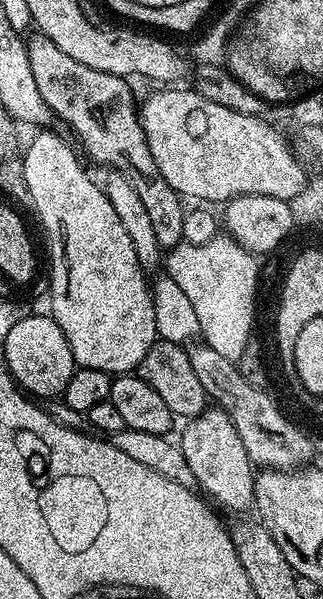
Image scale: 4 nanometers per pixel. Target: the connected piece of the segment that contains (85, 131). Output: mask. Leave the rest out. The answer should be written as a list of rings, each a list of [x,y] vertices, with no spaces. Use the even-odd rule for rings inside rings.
[[[33,31],[31,35],[32,37],[29,35],[26,40],[30,70],[34,73],[34,83],[38,85],[38,94],[42,94],[42,100],[46,102],[58,120],[65,120],[72,127],[73,134],[80,139],[79,147],[81,149],[84,147],[88,151],[90,159],[105,164],[105,169],[121,172],[130,182],[130,186],[134,186],[134,190],[138,190],[138,194],[146,206],[146,214],[154,226],[154,234],[158,238],[161,249],[175,248],[184,238],[182,222],[186,204],[180,193],[174,191],[170,186],[170,182],[166,182],[166,178],[162,178],[162,170],[158,170],[158,162],[154,162],[154,154],[150,152],[144,126],[140,123],[138,104],[132,101],[132,92],[128,89],[129,81],[122,76],[106,74],[102,70],[82,66],[82,62],[74,62],[74,58],[70,58],[70,54],[58,50],[58,46],[54,46],[54,42],[50,42],[50,38],[46,38],[41,32]]]

